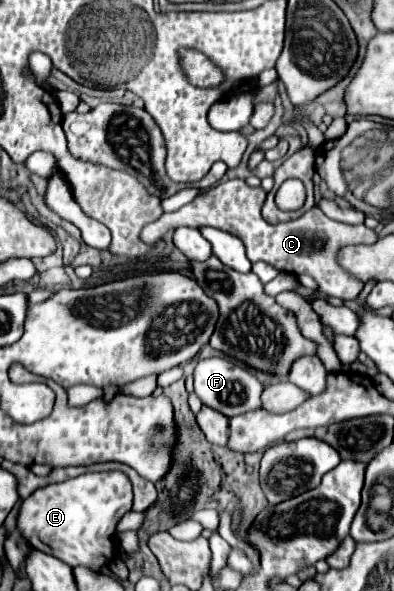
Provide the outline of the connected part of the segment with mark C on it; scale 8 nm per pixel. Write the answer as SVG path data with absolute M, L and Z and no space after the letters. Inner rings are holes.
M244 180L220 182L218 186L198 194L190 204L186 204L178 212L162 214L156 222L148 224L140 236L142 236L144 244L154 244L170 228L214 226L214 228L220 228L224 232L236 234L244 242L246 256L250 262L262 260L266 264L274 266L276 270L288 272L294 276L308 274L320 284L320 290L326 292L328 296L336 296L340 300L356 300L356 296L360 294L364 284L340 268L338 250L344 246L352 246L352 244L374 244L378 240L378 234L374 230L366 228L364 224L348 226L348 224L330 220L328 216L324 216L324 212L320 212L318 206L308 210L306 214L302 214L296 220L282 222L282 224L268 224L260 214L264 200L266 200L264 188L250 188ZM316 238L326 240L326 244L314 246Z

